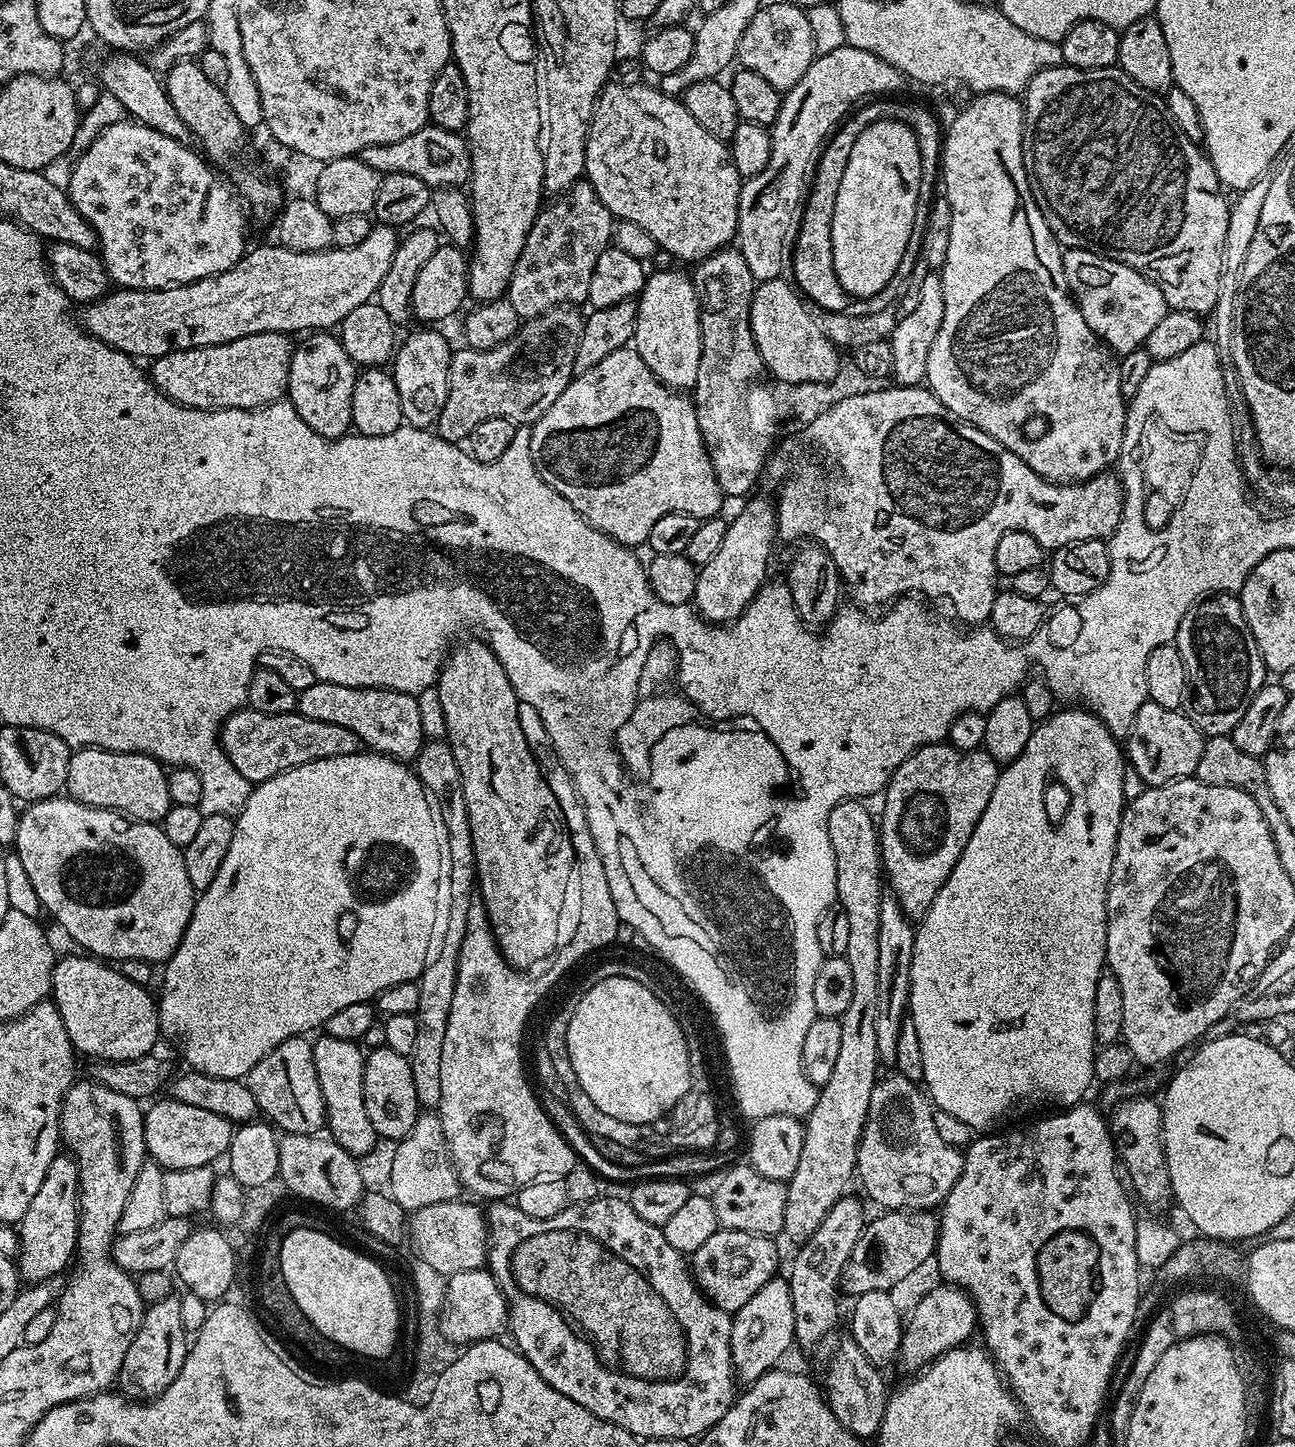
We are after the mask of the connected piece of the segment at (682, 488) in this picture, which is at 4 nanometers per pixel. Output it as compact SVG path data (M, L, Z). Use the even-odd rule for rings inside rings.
M625 346L614 354L610 354L610 358L606 358L606 362L602 362L602 367L598 370L598 374L594 374L585 384L575 385L565 395L564 399L548 413L543 421L543 424L545 423L544 429L539 429L538 432L540 437L540 465L542 466L542 474L550 482L550 486L554 486L554 490L558 490L566 498L573 500L584 511L585 516L596 521L601 528L606 528L609 532L613 532L629 542L647 541L654 522L657 522L658 518L670 511L685 512L692 516L695 521L719 517L721 515L720 511L724 508L724 500L726 500L724 487L716 471L717 461L714 459L713 451L710 449L709 441L706 439L705 429L698 419L697 409L691 403L688 405L674 389L667 388L663 383L667 384L636 353L635 348Z

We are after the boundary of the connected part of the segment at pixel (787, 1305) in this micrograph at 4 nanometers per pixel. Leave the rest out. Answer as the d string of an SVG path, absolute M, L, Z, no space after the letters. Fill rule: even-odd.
M781 1278L768 1280L766 1286L746 1302L730 1320L732 1326L732 1367L737 1373L744 1372L745 1381L751 1382L757 1380L763 1372L773 1371L776 1364L788 1352L788 1347L793 1347L795 1336L795 1318L794 1302L791 1301L791 1292L789 1281Z

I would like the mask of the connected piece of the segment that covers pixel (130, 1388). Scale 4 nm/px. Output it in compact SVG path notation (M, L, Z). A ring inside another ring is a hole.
M169 1298L151 1305L143 1313L140 1331L132 1341L132 1348L128 1351L126 1368L128 1372L123 1377L123 1391L132 1398L155 1398L164 1393L165 1388L171 1386L180 1368L188 1357L190 1335L183 1328L181 1301Z

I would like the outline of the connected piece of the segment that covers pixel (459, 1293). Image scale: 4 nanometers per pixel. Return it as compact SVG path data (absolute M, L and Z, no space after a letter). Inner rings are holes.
M476 1268L468 1273L454 1274L453 1276L447 1277L446 1280L446 1307L443 1309L442 1315L439 1319L439 1335L444 1335L446 1339L452 1344L460 1344L459 1346L467 1346L470 1344L477 1344L480 1340L495 1340L503 1337L503 1332L507 1333L510 1328L510 1315L508 1316L508 1306L503 1302L505 1289L496 1281L495 1277L488 1270L482 1268Z

